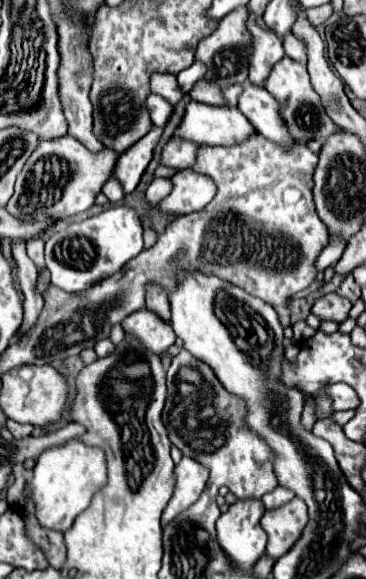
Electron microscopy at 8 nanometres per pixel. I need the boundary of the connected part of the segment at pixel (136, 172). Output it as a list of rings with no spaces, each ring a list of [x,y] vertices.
[[[152,127],[152,131],[148,135],[144,135],[138,143],[134,143],[130,149],[126,149],[114,167],[112,177],[116,177],[124,189],[125,194],[132,193],[144,173],[144,169],[148,167],[150,159],[152,159],[152,151],[158,143],[162,135],[162,129]]]

